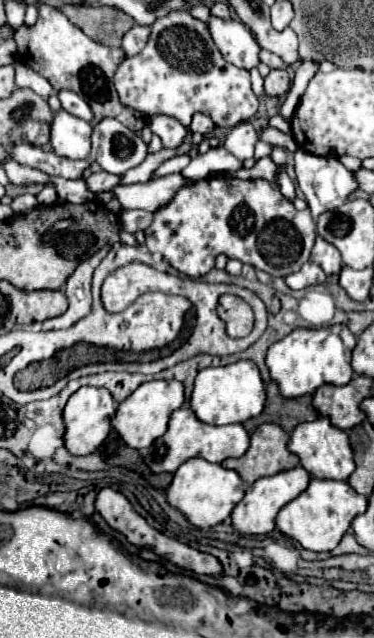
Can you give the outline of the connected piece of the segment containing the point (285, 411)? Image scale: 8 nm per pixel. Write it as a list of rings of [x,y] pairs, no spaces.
[[[274,381],[268,383],[266,393],[268,393],[266,409],[258,417],[244,423],[248,433],[252,433],[262,423],[278,423],[282,425],[282,429],[286,429],[286,433],[292,433],[292,429],[298,423],[314,421],[318,417],[316,409],[312,407],[312,395],[304,395],[298,399],[286,399],[280,395],[280,389]]]

